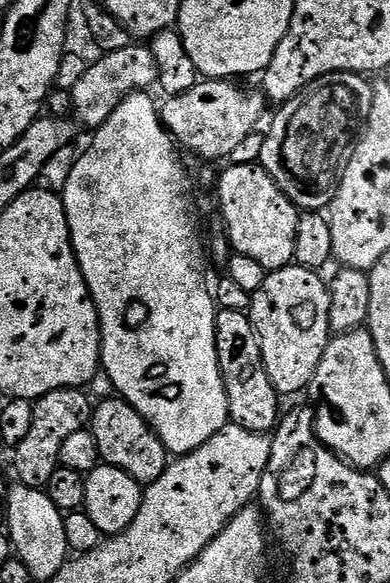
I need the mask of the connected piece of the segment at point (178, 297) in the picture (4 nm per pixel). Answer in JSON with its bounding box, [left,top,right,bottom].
[60,91,231,457]

